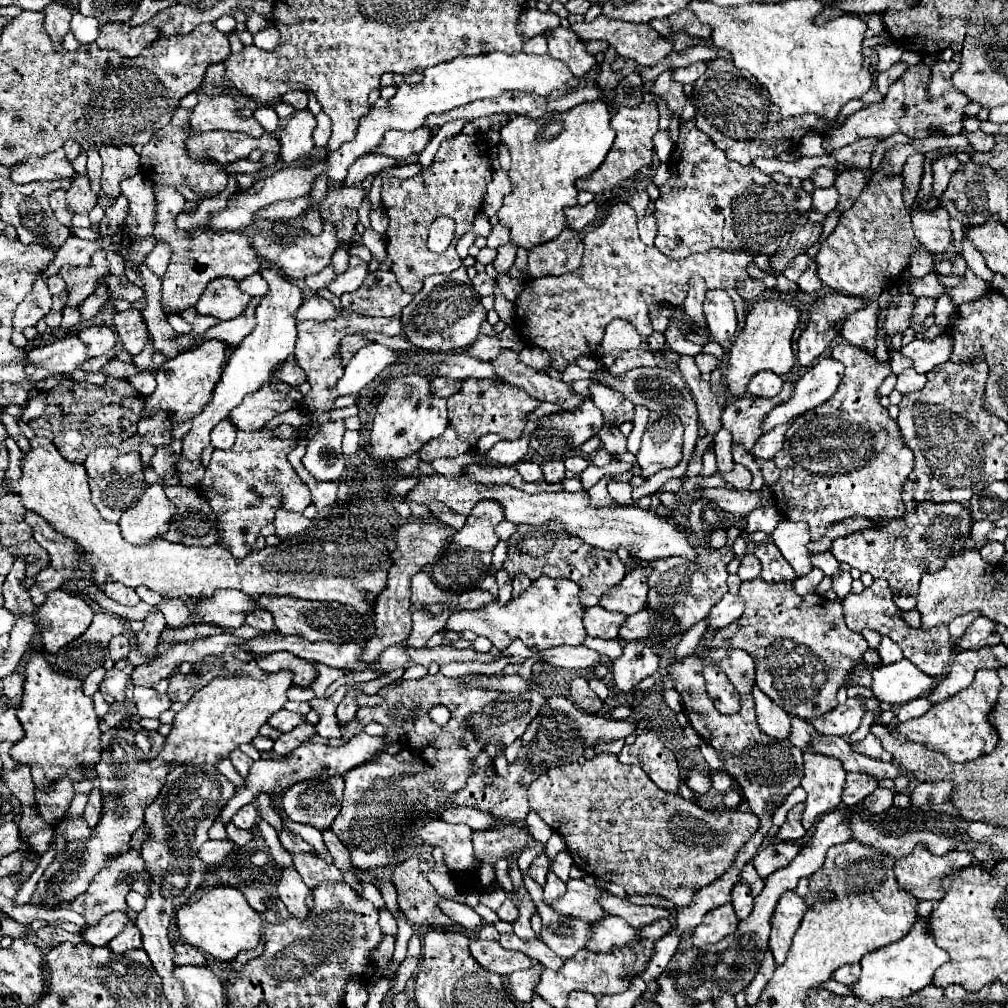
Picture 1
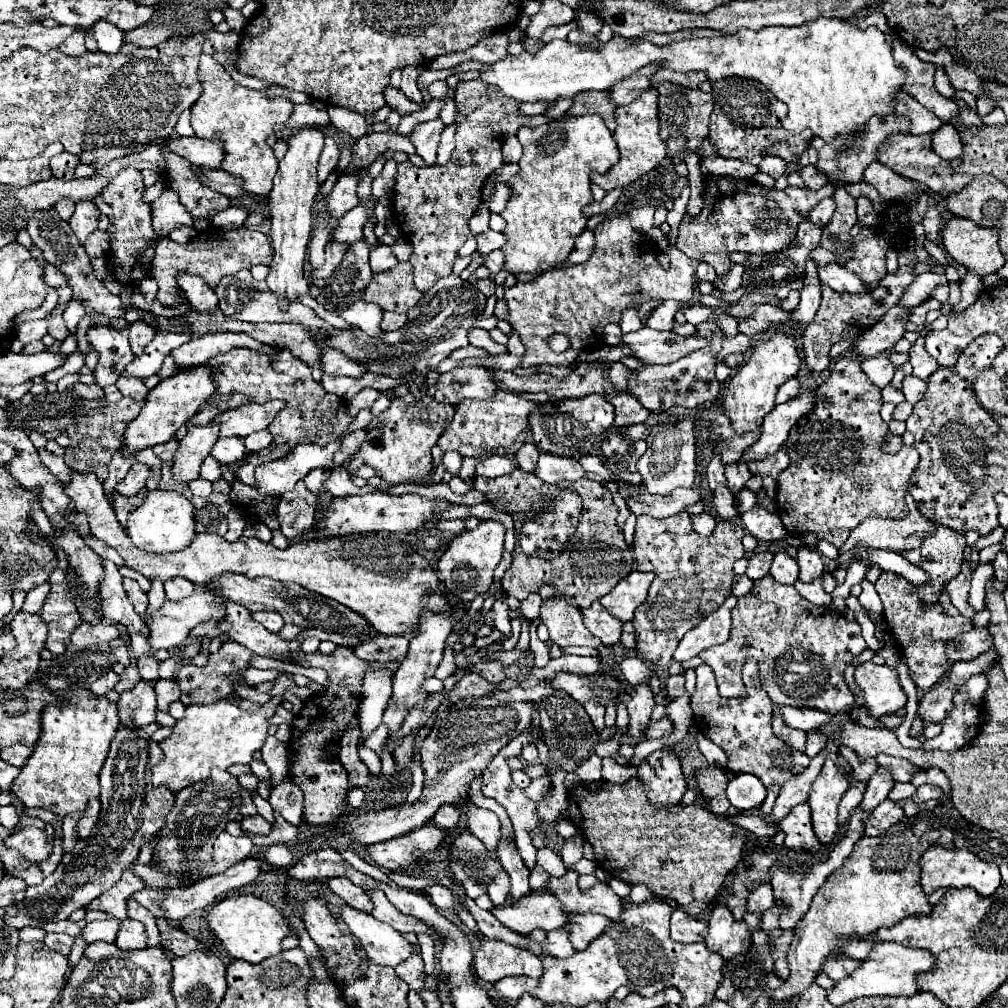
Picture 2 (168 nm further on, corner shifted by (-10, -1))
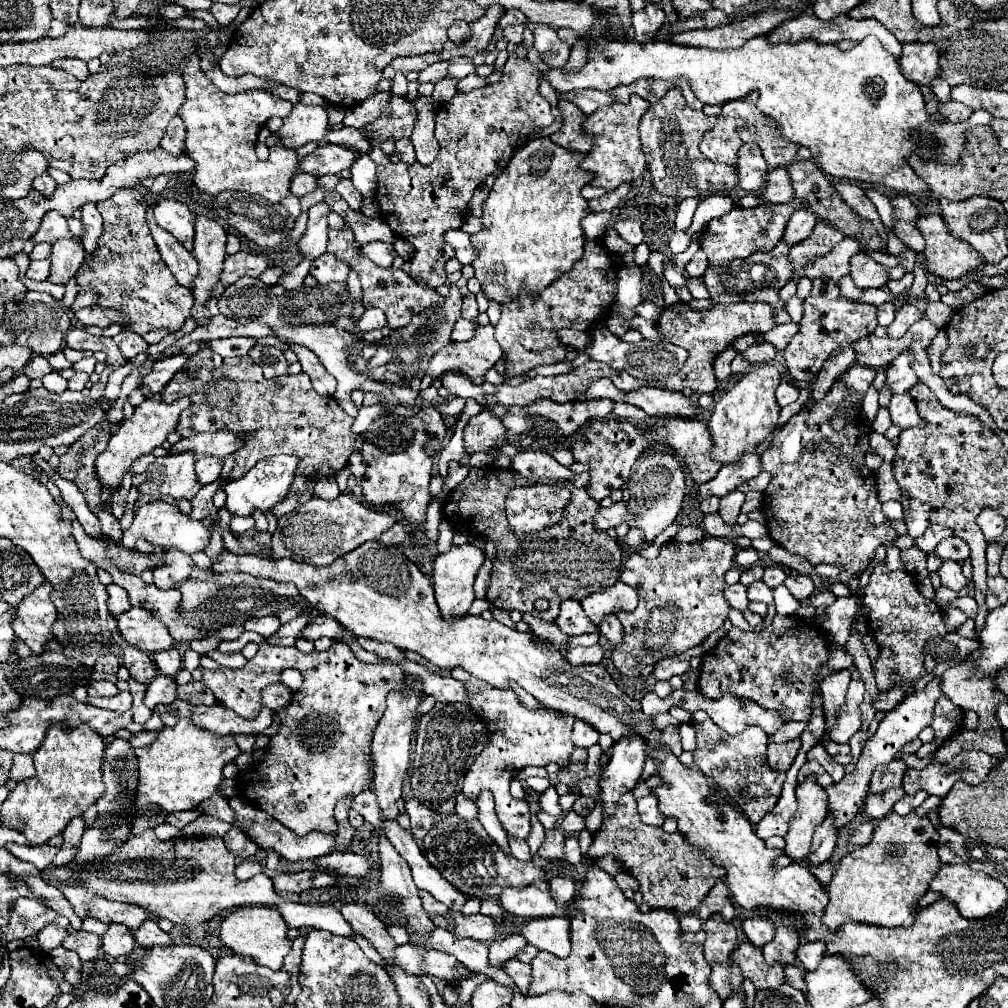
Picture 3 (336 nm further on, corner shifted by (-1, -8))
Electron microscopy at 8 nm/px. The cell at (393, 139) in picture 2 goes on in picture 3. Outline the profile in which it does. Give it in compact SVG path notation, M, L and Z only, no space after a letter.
M326 143L318 147L314 153L302 157L300 169L296 169L296 173L310 173L314 177L334 175L334 173L342 173L344 169L350 169L354 159L356 153L352 149Z

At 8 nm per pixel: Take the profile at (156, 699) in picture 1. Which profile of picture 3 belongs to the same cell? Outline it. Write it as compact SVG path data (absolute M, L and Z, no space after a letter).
M158 675L146 689L146 699L144 703L154 709L156 705L164 703L172 703L176 699L176 681L172 677L164 677L164 675Z

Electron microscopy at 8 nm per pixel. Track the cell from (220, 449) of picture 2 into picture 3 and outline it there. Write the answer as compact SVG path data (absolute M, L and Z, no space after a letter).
M202 457L196 461L196 481L200 485L214 483L220 477L222 459L220 457Z

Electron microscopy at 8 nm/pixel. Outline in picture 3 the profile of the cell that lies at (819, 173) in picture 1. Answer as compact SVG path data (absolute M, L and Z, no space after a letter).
M776 167L766 175L764 187L756 193L764 203L788 203L794 199L792 181L784 167Z

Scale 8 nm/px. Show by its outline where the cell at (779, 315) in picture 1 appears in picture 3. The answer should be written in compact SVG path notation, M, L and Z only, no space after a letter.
M758 365L754 371L742 375L742 379L738 379L734 383L732 389L728 389L720 401L716 403L714 407L714 413L708 421L708 431L710 431L710 437L712 437L712 449L710 449L710 457L722 465L732 465L736 461L740 461L740 457L744 453L752 453L762 441L768 439L768 435L776 429L776 423L778 423L778 417L780 417L780 405L776 401L776 387L780 385L780 373L778 369L774 369L772 365Z

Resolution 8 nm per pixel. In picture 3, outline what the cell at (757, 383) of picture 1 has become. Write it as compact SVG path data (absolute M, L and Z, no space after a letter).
M782 381L782 385L776 389L776 397L778 397L778 405L786 407L790 403L794 403L800 395L800 389L788 381Z

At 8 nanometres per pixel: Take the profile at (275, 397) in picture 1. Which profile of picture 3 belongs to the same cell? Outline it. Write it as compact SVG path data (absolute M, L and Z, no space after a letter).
M228 429L216 431L216 433L200 433L188 439L180 439L176 445L172 445L170 453L186 453L192 451L196 459L206 457L206 455L216 455L216 457L226 457L244 445L242 435L236 435Z

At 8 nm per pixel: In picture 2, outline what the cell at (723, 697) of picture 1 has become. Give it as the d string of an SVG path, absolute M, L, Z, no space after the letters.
M771 576L754 581L749 594L741 596L733 610L733 628L731 638L725 644L717 644L709 650L703 650L699 658L709 664L715 672L719 694L725 698L742 698L747 694L742 680L741 668L747 656L755 656L759 662L761 684L765 692L769 692L775 704L783 706L809 706L821 712L839 714L849 712L853 708L855 696L845 682L845 668L867 648L861 638L861 626L857 622L847 620L835 606L815 606L807 602L795 586L777 584Z

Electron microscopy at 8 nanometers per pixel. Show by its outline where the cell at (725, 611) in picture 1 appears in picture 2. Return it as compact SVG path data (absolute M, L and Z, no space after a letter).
M731 594L713 614L703 618L699 626L689 630L683 640L679 642L673 658L675 660L689 660L697 656L701 650L707 650L709 646L723 644L729 640L729 630L731 630L731 612L737 606L737 598Z

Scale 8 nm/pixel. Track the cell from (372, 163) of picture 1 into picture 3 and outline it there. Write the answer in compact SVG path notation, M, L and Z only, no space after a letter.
M324 201L308 209L308 225L306 225L302 239L298 241L298 251L308 261L314 261L322 253L326 253L326 241L328 241L326 215L328 211L330 207Z

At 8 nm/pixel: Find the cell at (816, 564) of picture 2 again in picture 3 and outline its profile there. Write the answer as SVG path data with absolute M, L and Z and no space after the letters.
M798 575L798 579L786 579L784 585L788 587L788 591L798 599L798 601L804 601L812 595L814 591L814 583L808 575Z

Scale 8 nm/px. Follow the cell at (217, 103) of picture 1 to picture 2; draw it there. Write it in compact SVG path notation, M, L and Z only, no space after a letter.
M201 56L199 78L203 86L201 98L191 106L191 126L197 138L221 138L225 142L225 170L243 178L243 190L251 194L269 194L277 160L273 150L265 144L267 136L275 132L275 124L285 124L291 116L293 104L283 98L269 100L263 92L247 90L233 82L229 72L215 62L213 56Z

